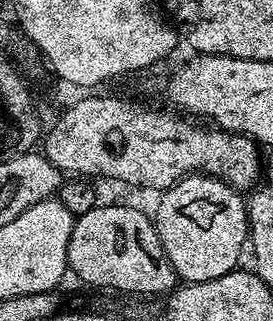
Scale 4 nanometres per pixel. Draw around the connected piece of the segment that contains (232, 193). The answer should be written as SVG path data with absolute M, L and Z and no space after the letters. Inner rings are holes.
M195 173L179 179L161 192L160 196L159 211L153 215L153 220L158 228L160 245L164 245L164 253L175 276L183 284L212 281L216 277L224 277L239 266L238 258L242 250L248 247L248 203L239 192L224 181Z

